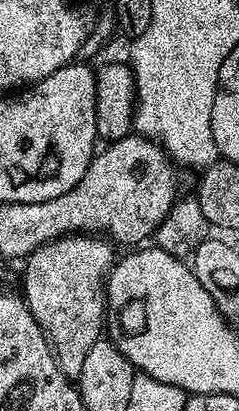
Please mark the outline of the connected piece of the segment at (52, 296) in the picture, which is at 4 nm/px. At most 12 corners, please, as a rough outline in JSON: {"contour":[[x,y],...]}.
{"contour":[[72,233],[24,261],[21,296],[60,371],[104,333],[115,246]]}

